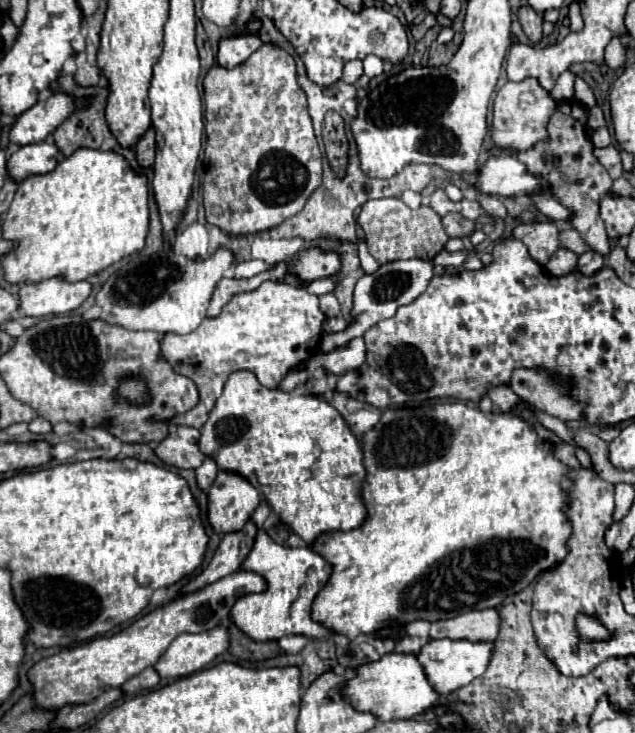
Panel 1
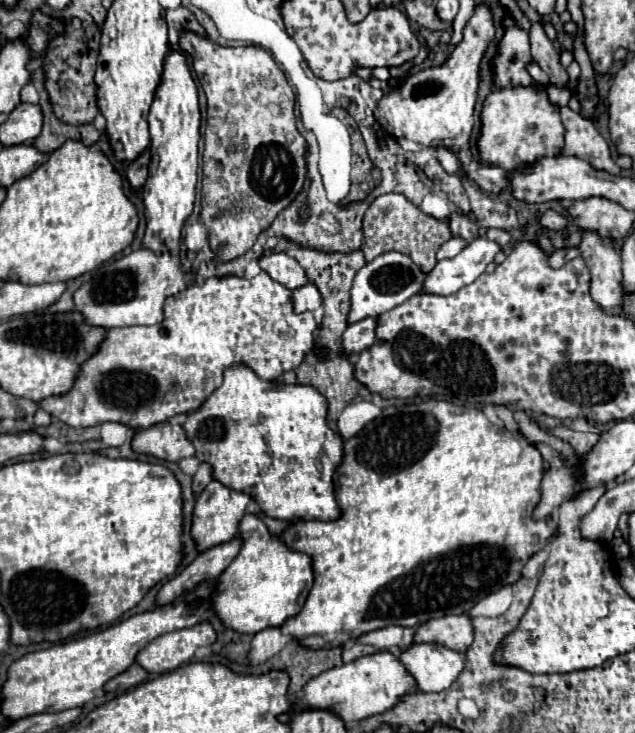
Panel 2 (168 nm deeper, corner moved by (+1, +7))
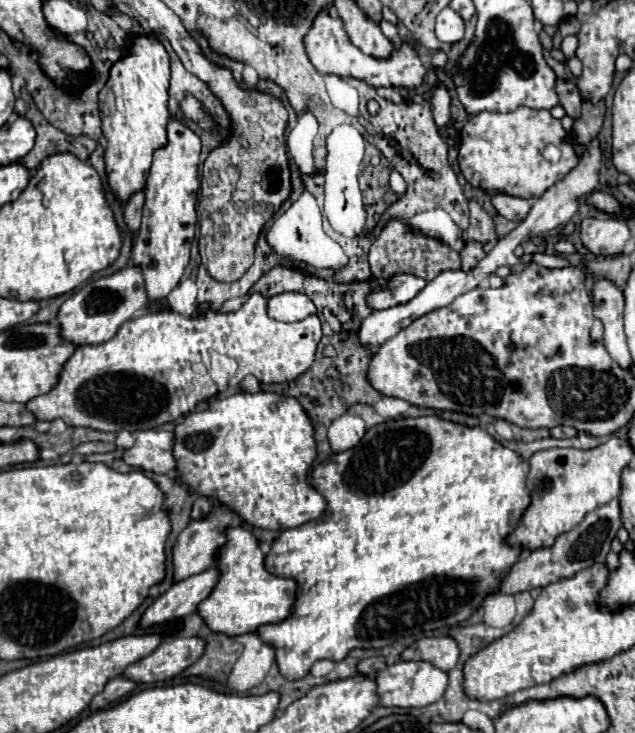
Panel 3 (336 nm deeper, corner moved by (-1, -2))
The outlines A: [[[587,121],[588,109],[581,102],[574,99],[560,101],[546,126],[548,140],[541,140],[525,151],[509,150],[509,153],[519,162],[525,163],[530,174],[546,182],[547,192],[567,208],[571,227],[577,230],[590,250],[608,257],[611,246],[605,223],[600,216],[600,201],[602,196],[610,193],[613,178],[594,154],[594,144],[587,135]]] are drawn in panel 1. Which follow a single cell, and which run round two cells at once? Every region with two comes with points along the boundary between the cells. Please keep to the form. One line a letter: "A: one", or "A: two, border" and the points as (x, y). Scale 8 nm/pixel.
A: one

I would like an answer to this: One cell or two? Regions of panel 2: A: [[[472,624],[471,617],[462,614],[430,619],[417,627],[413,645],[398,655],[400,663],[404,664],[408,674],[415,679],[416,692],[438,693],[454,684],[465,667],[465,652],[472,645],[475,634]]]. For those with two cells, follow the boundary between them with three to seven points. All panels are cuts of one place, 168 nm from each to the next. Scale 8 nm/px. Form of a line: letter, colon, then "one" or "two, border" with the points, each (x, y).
A: two, border (413, 643), (436, 642), (453, 650), (464, 652)

